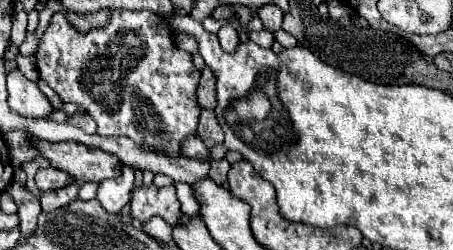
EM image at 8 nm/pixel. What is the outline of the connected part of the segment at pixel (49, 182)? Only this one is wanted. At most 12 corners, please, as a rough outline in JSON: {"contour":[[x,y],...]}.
{"contour":[[42,168],[36,174],[40,190],[58,190],[72,176],[58,168]]}

